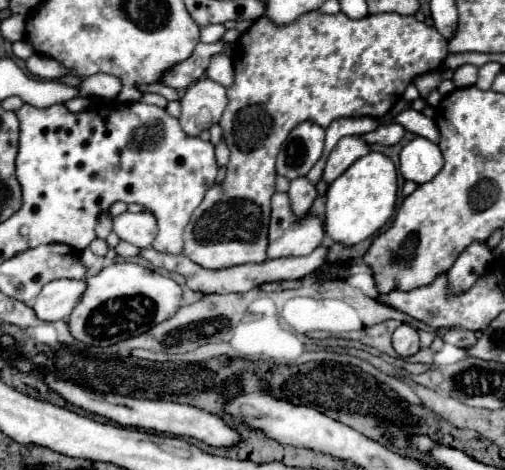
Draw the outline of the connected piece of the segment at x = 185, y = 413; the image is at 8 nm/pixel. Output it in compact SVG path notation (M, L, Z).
M47 374L45 382L51 386L51 390L61 394L67 402L71 402L83 410L89 410L93 414L101 414L121 426L153 430L159 434L169 434L169 436L189 436L189 438L195 438L195 440L205 442L215 448L229 448L229 446L237 446L241 442L241 434L235 428L231 428L221 416L201 410L197 406L175 404L175 402L165 402L165 400L137 400L137 398L119 396L119 394L95 394L95 392L75 386L71 382L61 382L53 374Z

